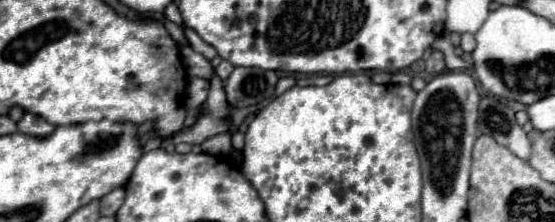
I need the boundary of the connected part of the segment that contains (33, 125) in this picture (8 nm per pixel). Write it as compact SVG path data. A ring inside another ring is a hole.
M25 113L23 119L17 123L17 127L19 127L21 133L31 135L31 137L37 137L37 139L49 137L55 131L55 125L47 123L45 119L41 119L37 115L31 115L31 113Z

